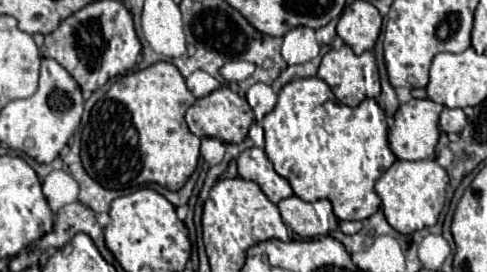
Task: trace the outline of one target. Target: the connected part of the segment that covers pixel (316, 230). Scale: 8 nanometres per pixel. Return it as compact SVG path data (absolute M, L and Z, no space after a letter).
M293 195L279 201L279 211L285 225L289 225L301 237L327 235L339 229L339 219L333 215L333 207L327 199L307 203Z

